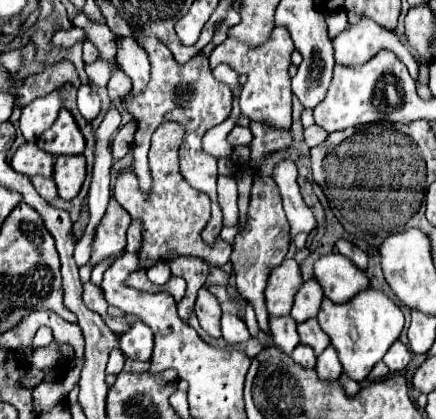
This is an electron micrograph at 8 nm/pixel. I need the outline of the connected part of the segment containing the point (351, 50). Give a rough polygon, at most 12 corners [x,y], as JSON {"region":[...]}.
{"region":[[369,18],[333,40],[337,64],[363,64],[389,50],[413,80],[419,64],[395,32]]}

